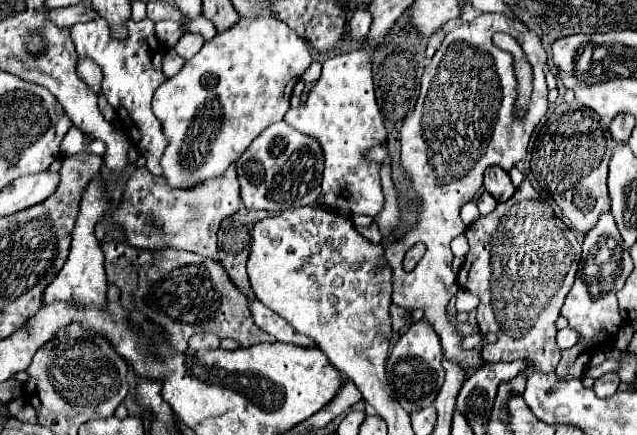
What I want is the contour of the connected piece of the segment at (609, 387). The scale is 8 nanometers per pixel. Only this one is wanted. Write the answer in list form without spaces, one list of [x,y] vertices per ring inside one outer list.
[[[614,371],[614,373],[604,373],[602,377],[596,379],[594,391],[596,391],[600,397],[610,397],[610,395],[616,393],[618,383],[620,383],[620,379],[618,379],[618,373],[616,373],[616,371]]]

